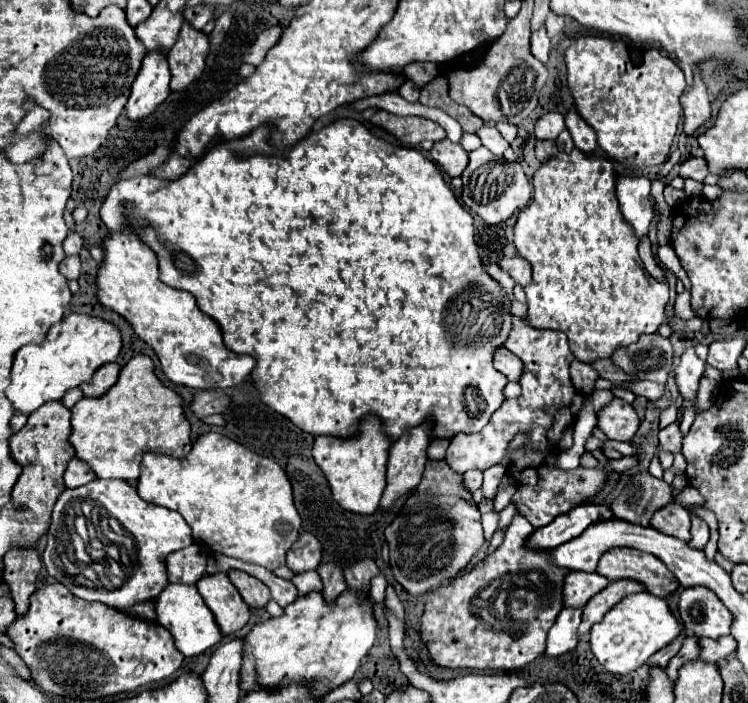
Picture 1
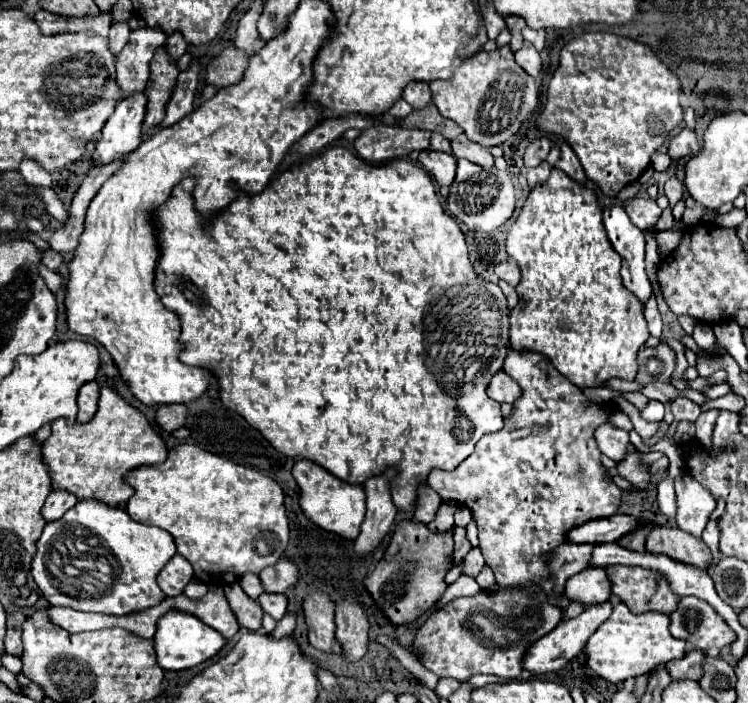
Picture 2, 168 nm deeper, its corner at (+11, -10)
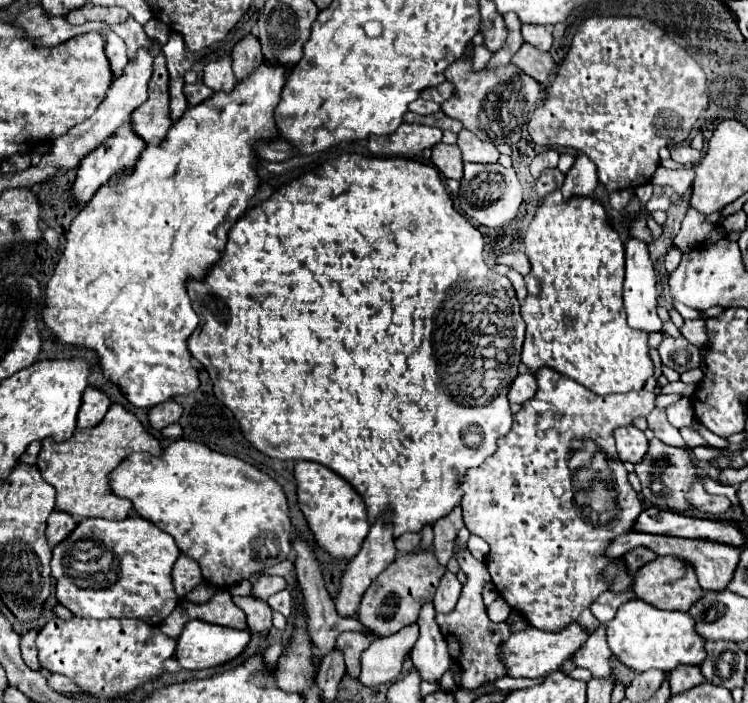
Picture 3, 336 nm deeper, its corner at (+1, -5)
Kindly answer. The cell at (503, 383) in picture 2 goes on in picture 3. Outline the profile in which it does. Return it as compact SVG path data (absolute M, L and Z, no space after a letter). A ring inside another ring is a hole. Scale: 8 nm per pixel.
M523 373L523 375L517 375L517 379L513 381L509 389L509 401L521 405L529 401L535 393L537 393L537 379L531 373Z

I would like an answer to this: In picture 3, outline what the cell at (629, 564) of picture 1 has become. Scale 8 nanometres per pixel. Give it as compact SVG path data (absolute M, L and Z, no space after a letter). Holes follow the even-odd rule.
M675 555L657 557L655 561L647 563L643 569L639 569L633 587L641 601L645 601L653 607L671 609L671 611L689 611L693 607L693 603L697 603L705 595L705 591L701 589L699 581L697 581L693 565Z

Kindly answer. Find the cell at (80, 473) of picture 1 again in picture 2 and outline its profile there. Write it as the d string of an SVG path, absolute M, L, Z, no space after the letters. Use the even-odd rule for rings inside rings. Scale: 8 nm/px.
M51 490L51 494L43 504L41 514L45 516L45 520L51 522L53 518L61 518L61 514L65 514L65 510L69 510L75 504L77 504L77 498L69 490Z

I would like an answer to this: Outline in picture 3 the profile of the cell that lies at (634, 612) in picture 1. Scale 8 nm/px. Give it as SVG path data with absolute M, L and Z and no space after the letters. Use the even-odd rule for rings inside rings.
M633 599L619 607L617 615L607 623L607 643L613 655L635 671L655 667L669 673L679 665L701 665L707 657L703 647L705 639L695 631L695 621L689 613L663 611L641 599Z

